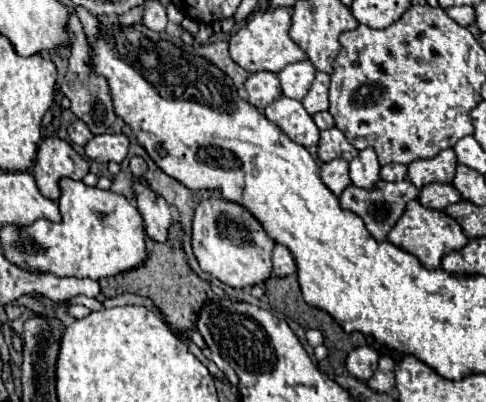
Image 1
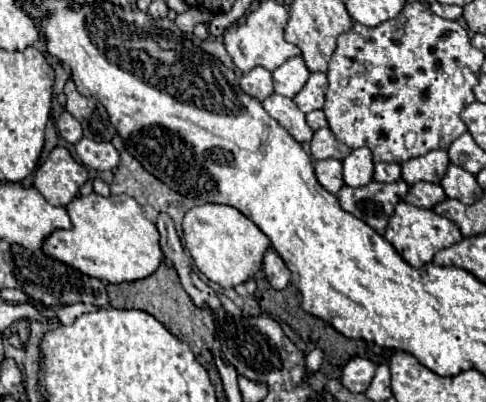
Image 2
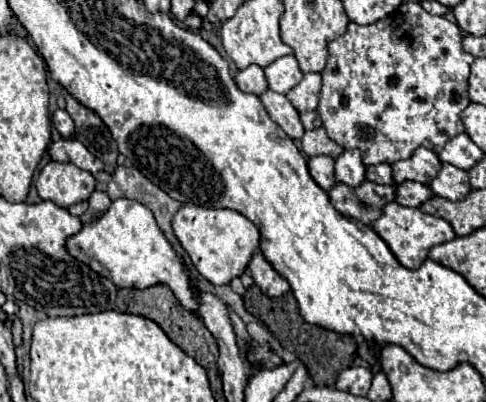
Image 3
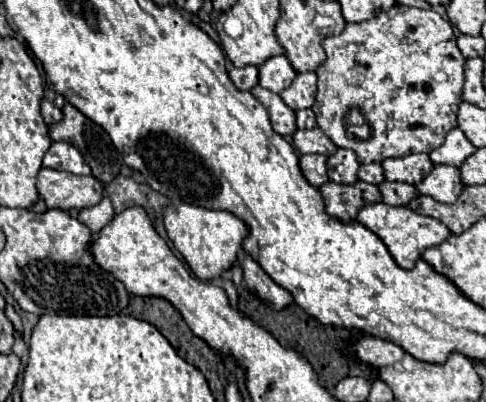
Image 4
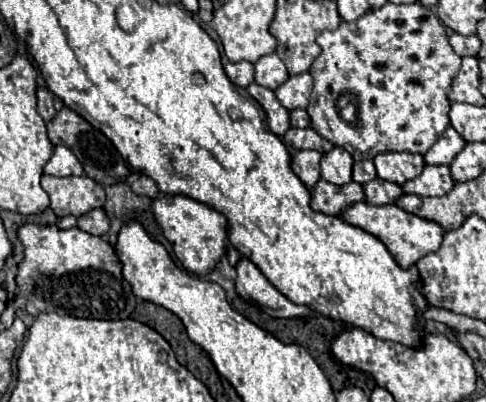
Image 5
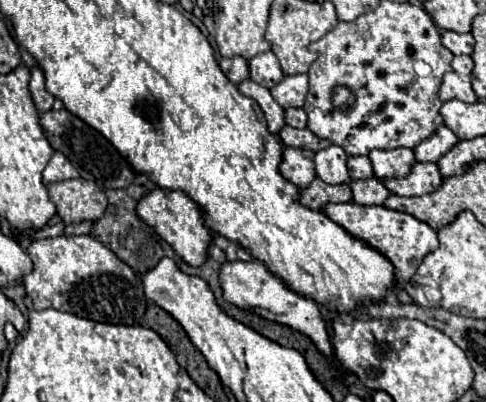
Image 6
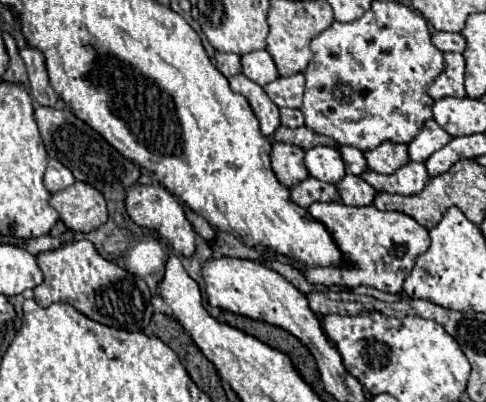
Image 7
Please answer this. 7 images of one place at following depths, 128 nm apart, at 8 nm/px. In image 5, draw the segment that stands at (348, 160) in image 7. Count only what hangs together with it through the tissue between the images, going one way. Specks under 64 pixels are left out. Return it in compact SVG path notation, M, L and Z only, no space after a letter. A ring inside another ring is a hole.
M360 160L360 162L354 162L354 168L352 168L352 180L358 182L358 184L366 184L370 180L376 178L376 168L372 164L372 160Z

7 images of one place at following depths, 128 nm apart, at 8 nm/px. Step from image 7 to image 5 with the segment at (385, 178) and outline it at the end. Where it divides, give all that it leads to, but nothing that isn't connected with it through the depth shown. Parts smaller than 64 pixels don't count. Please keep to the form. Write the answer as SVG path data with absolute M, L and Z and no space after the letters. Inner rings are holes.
M426 166L420 176L402 184L404 194L416 196L444 196L454 186L448 166Z

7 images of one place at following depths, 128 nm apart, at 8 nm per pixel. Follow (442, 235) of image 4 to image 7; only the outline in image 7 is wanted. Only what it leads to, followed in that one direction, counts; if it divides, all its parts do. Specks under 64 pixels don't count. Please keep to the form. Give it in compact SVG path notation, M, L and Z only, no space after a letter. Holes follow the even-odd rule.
M316 202L308 208L308 214L326 226L332 240L336 242L338 250L342 252L342 264L340 266L306 266L304 262L288 258L288 264L302 272L302 276L310 284L322 284L322 286L344 286L344 288L356 288L356 286L372 286L382 292L400 294L404 278L414 268L414 258L422 254L430 246L428 230L422 228L414 218L402 214L402 212L382 212L374 206L346 206L342 202Z

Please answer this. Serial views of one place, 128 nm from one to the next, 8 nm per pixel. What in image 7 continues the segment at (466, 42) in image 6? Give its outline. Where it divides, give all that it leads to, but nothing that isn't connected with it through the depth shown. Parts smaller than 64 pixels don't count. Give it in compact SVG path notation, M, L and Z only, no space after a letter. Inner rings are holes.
M434 32L432 44L440 52L462 52L464 46L466 46L464 38L460 34L452 34L452 32Z

